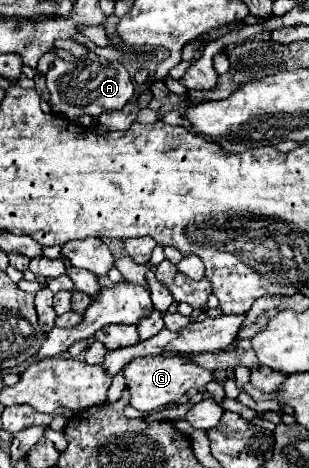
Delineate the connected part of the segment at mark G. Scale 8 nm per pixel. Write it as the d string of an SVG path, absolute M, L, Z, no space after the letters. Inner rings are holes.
M186 356L134 358L132 362L128 362L124 376L126 376L126 384L130 388L130 396L132 396L130 404L142 412L152 412L162 406L168 406L168 404L180 400L182 396L186 396L188 392L202 390L208 382L214 380L214 374L210 370L198 366L196 362L192 362Z

